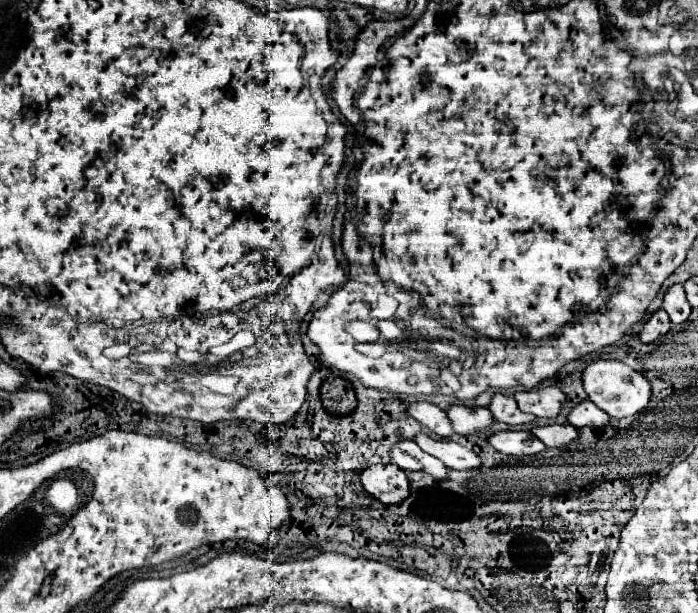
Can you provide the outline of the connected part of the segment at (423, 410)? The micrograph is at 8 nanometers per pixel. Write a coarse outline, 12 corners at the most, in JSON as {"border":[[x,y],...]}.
{"border":[[427,403],[407,407],[423,427],[443,439],[455,435],[445,409]]}

